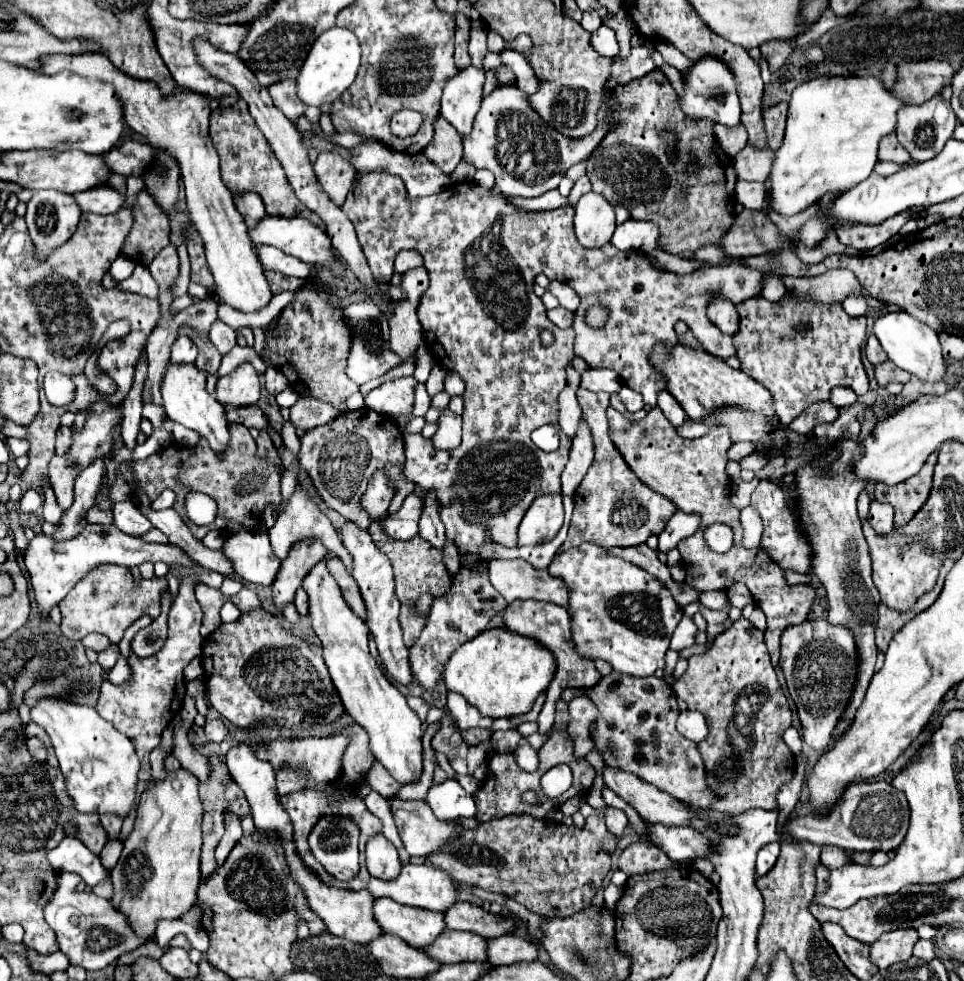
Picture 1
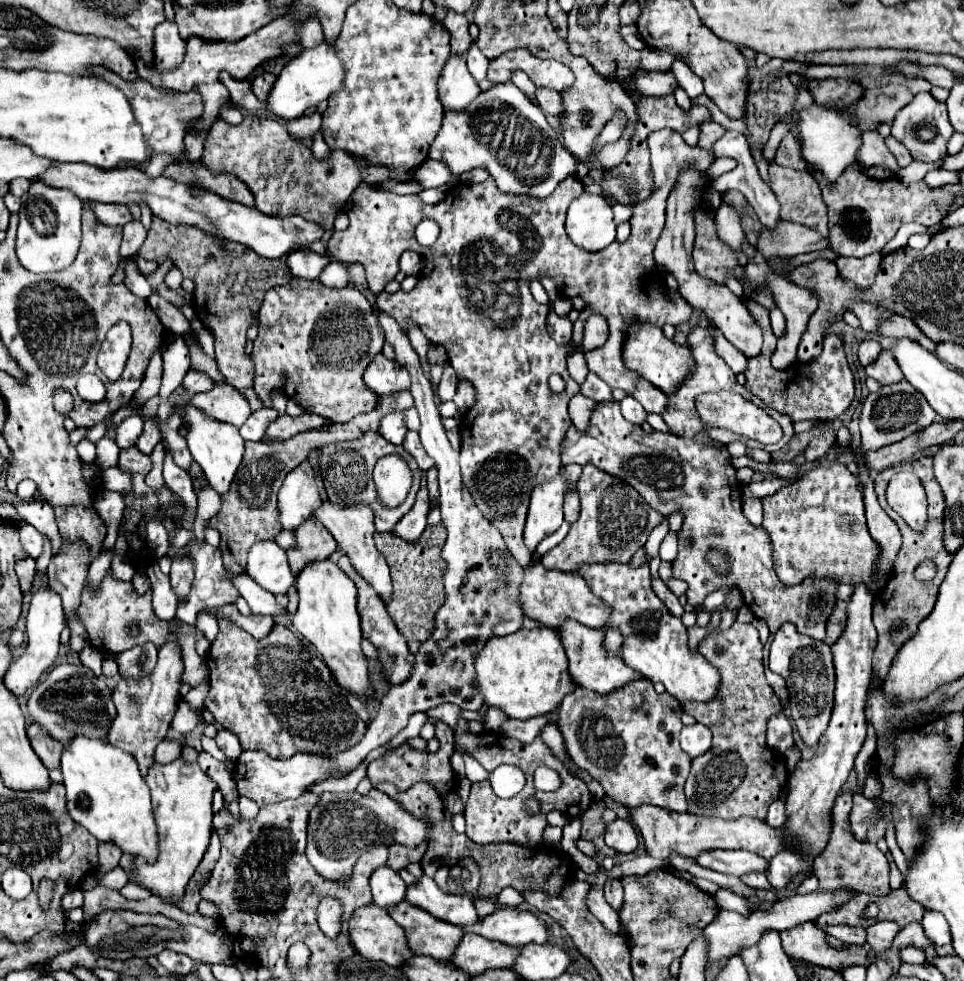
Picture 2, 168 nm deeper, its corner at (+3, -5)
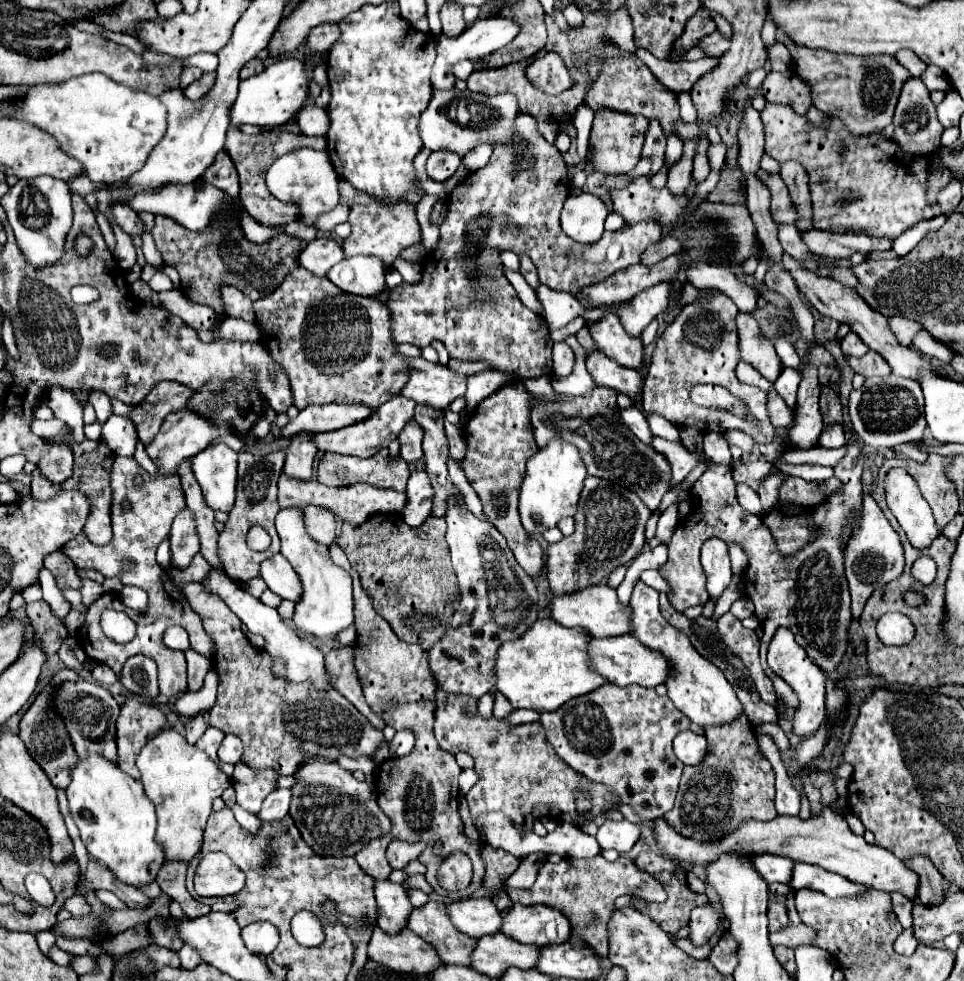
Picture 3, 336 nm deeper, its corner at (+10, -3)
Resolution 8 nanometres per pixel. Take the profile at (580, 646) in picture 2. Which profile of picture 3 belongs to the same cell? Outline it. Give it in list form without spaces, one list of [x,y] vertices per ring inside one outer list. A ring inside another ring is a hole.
[[[618,635],[618,637],[592,637],[588,639],[588,667],[592,671],[596,671],[598,675],[602,675],[608,683],[614,685],[642,685],[642,687],[656,687],[660,683],[664,683],[664,679],[668,677],[668,663],[666,659],[662,659],[662,655],[658,651],[652,651],[644,645],[640,645],[640,641],[632,639],[630,635]]]

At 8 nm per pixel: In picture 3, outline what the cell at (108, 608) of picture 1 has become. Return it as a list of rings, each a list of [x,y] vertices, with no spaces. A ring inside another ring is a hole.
[[[114,457],[112,513],[110,513],[112,515],[112,531],[114,531],[112,541],[106,547],[96,547],[80,533],[74,539],[70,539],[62,549],[74,561],[76,567],[94,567],[100,573],[104,573],[104,577],[120,577],[120,581],[124,585],[136,585],[148,593],[148,609],[146,611],[134,611],[134,609],[126,607],[118,595],[104,593],[98,601],[94,601],[88,607],[86,621],[78,631],[78,641],[90,659],[112,667],[116,673],[120,671],[124,661],[136,653],[152,657],[158,663],[158,671],[160,671],[160,693],[168,695],[168,697],[174,697],[178,691],[187,691],[187,663],[184,652],[168,649],[164,645],[164,641],[162,641],[164,631],[170,625],[182,625],[190,635],[192,649],[196,649],[198,653],[202,653],[206,657],[212,657],[212,651],[214,651],[212,639],[206,635],[206,631],[202,627],[202,619],[192,611],[184,593],[180,589],[176,589],[170,577],[166,575],[166,571],[162,567],[158,567],[158,563],[154,563],[158,545],[164,539],[168,539],[172,521],[184,507],[186,507],[184,491],[180,485],[180,477],[176,473],[164,475],[160,469],[156,469],[156,475],[150,477],[150,473],[146,469],[142,469],[134,457]],[[138,474],[144,477],[144,482],[140,487],[134,487],[132,479],[134,479],[134,475]],[[124,501],[128,501],[132,505],[130,511],[122,509]],[[122,561],[132,561],[134,567],[124,569]],[[104,607],[116,609],[116,611],[126,611],[126,615],[130,615],[136,621],[138,631],[136,631],[134,641],[130,641],[126,645],[118,645],[102,633],[100,611]]]

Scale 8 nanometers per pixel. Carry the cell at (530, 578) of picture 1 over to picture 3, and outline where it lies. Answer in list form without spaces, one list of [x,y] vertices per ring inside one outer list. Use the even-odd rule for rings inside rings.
[[[590,585],[572,593],[556,595],[552,593],[548,599],[548,611],[550,617],[564,625],[564,627],[580,627],[592,637],[614,637],[628,633],[628,619],[630,619],[630,607],[622,607],[616,597],[616,589],[608,585]]]

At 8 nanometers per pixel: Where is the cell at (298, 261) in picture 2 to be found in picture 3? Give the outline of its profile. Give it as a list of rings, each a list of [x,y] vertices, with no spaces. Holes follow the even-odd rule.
[[[316,237],[300,251],[298,265],[314,275],[326,275],[340,259],[344,259],[344,251],[336,239]]]

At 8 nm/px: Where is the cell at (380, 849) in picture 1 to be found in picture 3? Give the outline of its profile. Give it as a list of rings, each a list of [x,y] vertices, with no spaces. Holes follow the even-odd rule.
[[[390,879],[374,881],[374,895],[378,901],[378,927],[390,935],[406,927],[412,905],[406,897],[404,885],[392,883]]]

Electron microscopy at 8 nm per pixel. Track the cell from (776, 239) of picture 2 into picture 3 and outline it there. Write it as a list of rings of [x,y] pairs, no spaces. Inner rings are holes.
[[[808,229],[800,233],[810,253],[830,259],[844,259],[854,253],[872,253],[892,249],[892,239],[872,239],[868,235],[836,235],[828,231]]]

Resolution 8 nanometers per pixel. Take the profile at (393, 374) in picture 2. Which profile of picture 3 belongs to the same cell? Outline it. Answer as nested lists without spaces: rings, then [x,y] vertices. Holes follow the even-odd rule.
[[[408,357],[406,363],[410,365],[410,371],[406,385],[398,393],[400,397],[442,409],[456,397],[464,395],[466,375],[454,375],[444,365],[428,363],[422,357]]]

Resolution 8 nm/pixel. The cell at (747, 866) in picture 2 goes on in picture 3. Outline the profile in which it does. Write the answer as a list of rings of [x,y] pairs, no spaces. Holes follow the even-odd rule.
[[[752,855],[750,857],[752,867],[756,873],[766,881],[766,883],[786,883],[788,885],[788,875],[792,875],[792,859],[788,857],[778,857],[778,855]]]

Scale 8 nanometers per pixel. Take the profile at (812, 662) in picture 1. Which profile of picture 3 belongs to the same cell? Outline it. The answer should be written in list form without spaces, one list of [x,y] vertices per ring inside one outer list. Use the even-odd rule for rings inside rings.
[[[778,627],[778,631],[774,633],[774,637],[770,641],[768,665],[778,677],[782,677],[794,689],[794,693],[800,699],[800,705],[798,705],[798,709],[794,713],[794,719],[792,719],[794,735],[798,735],[802,739],[814,735],[824,721],[824,707],[826,707],[826,703],[824,703],[824,699],[826,699],[824,671],[816,663],[812,663],[812,659],[806,655],[806,651],[794,641],[792,631],[786,629],[786,627]]]

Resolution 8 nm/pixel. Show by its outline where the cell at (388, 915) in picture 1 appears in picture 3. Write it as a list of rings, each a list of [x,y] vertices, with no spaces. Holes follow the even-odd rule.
[[[428,901],[426,905],[412,909],[408,929],[430,943],[444,963],[468,965],[468,953],[472,953],[476,939],[456,931],[456,927],[450,925],[448,915],[444,915],[442,901]]]

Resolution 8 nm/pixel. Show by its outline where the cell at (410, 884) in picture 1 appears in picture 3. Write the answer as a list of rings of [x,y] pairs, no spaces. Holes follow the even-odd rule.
[[[472,897],[454,901],[446,905],[446,911],[452,925],[474,939],[480,935],[496,933],[502,923],[502,913],[496,909],[490,897],[480,897],[480,899]]]

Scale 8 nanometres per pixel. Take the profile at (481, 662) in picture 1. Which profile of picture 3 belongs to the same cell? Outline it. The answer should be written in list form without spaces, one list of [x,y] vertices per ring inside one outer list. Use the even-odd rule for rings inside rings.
[[[552,619],[534,621],[518,639],[506,641],[496,653],[496,689],[512,703],[514,709],[534,709],[538,713],[556,711],[566,701],[586,695],[606,681],[588,669],[586,653],[588,633],[580,629],[560,627]]]

